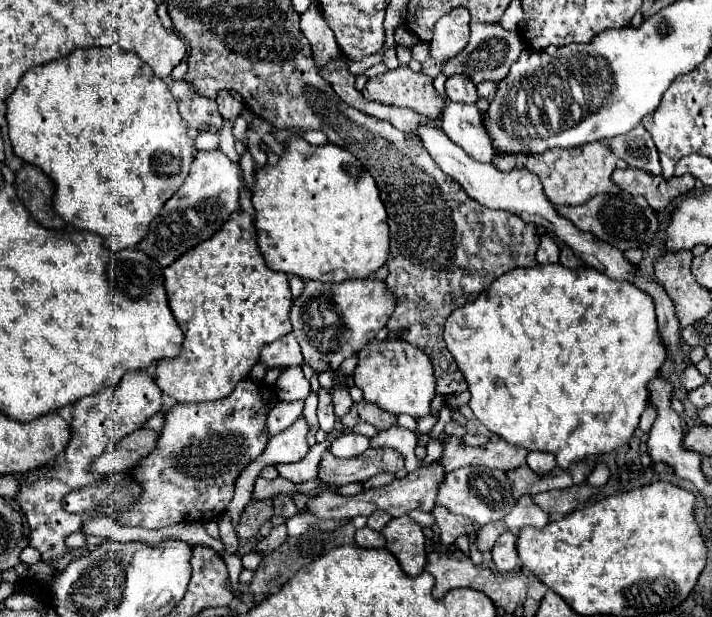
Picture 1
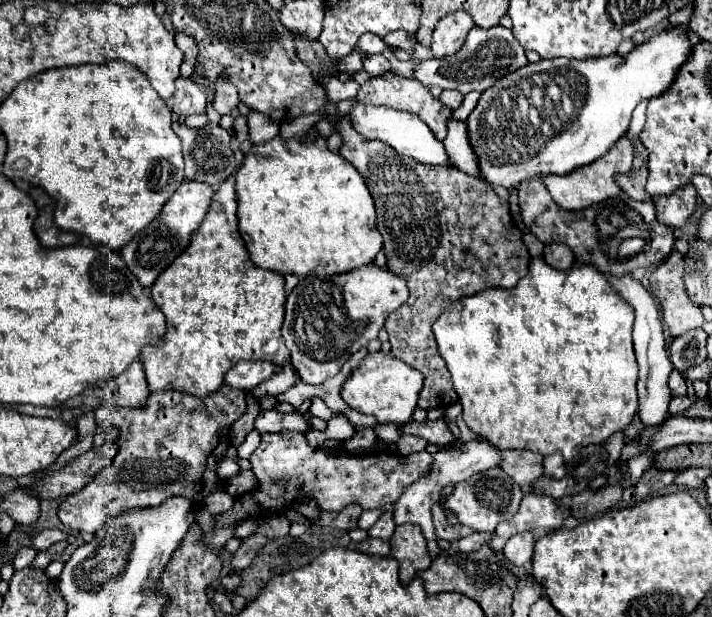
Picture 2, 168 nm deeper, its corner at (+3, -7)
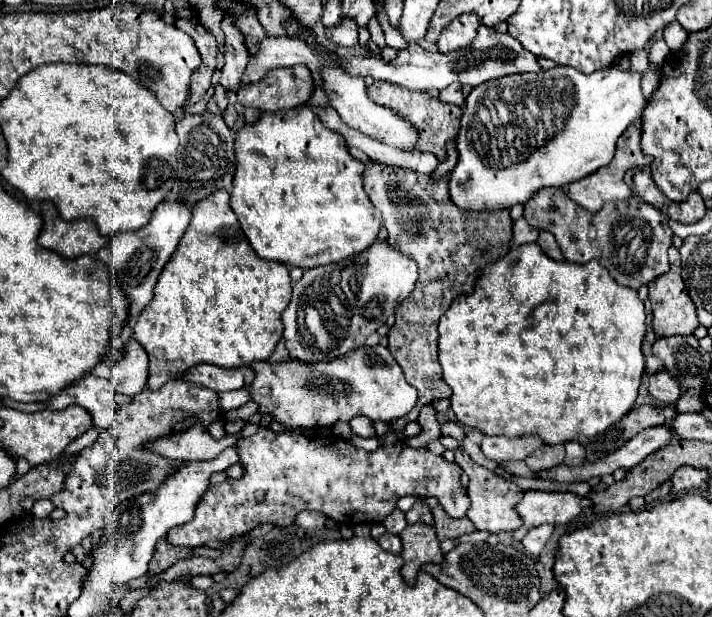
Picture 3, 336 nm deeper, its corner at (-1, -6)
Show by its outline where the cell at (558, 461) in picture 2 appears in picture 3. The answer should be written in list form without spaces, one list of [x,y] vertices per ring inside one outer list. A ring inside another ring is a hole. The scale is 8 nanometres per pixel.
[[[566,442],[566,458],[564,458],[564,464],[568,466],[580,466],[584,460],[586,460],[586,452],[584,452],[584,446],[578,444],[578,442]]]

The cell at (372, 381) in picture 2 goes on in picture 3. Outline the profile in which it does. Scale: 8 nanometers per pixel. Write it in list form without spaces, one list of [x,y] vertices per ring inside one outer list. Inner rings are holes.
[[[380,344],[374,348],[360,346],[332,362],[262,360],[250,368],[254,370],[254,380],[246,386],[250,400],[260,406],[260,414],[268,414],[274,422],[290,428],[334,426],[338,420],[350,422],[354,416],[392,422],[408,414],[418,400],[418,392],[404,380],[390,350]]]

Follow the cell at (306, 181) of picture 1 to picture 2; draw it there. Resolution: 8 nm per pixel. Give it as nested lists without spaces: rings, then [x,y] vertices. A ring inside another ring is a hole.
[[[274,137],[272,141],[264,143],[264,145],[252,145],[252,149],[246,153],[246,159],[242,163],[242,167],[236,173],[236,197],[238,197],[238,221],[240,221],[240,235],[246,243],[246,249],[250,253],[250,259],[268,271],[276,271],[280,275],[298,275],[298,277],[308,277],[312,273],[324,276],[326,267],[326,277],[338,275],[338,273],[350,273],[358,267],[370,265],[378,251],[382,249],[382,237],[380,231],[376,227],[376,209],[374,209],[374,199],[366,189],[366,183],[362,179],[362,175],[348,163],[344,161],[344,157],[340,157],[338,153],[332,153],[326,147],[326,139],[324,139],[324,147],[314,147],[314,145],[304,145],[300,143],[300,139],[288,139],[284,141],[282,137]]]

